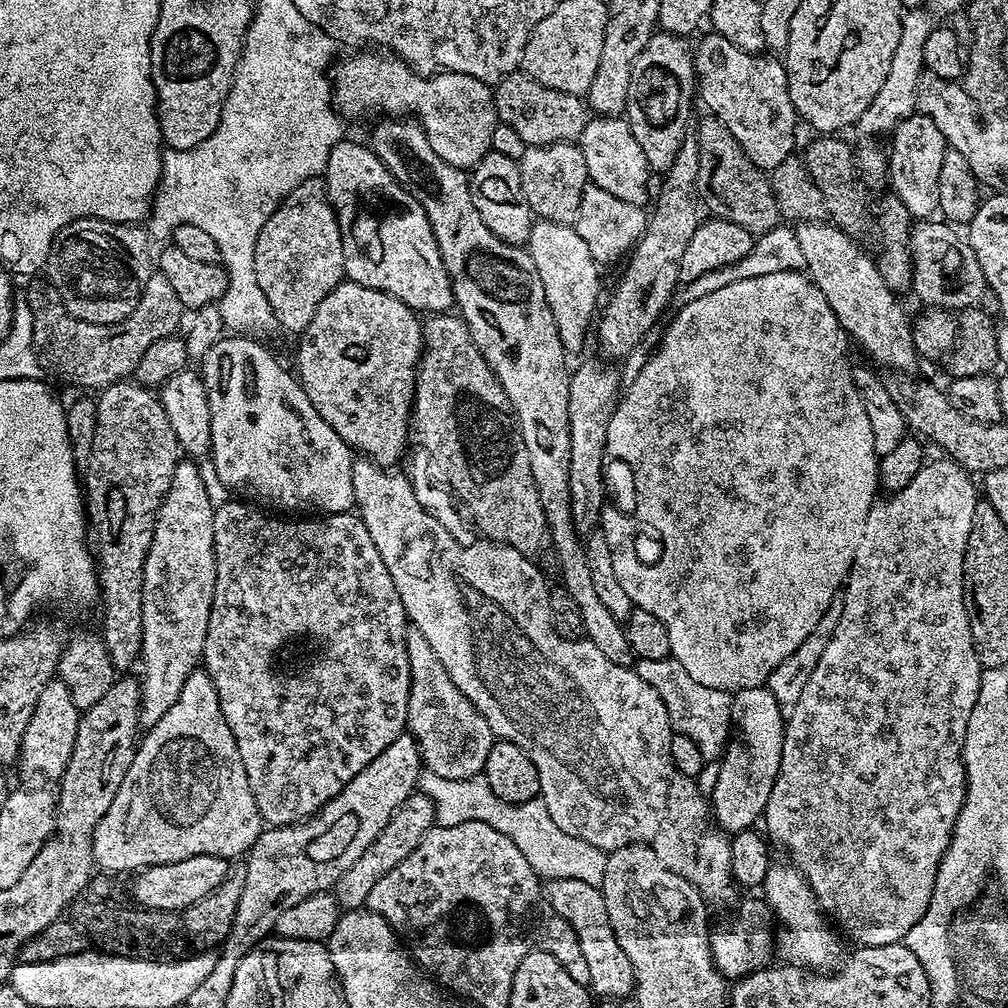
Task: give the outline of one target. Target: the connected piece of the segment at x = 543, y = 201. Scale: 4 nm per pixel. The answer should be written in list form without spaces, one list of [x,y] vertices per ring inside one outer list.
[[[575,143],[547,144],[541,148],[528,146],[518,163],[522,194],[526,194],[533,217],[571,225],[578,214],[578,202],[582,202],[584,189],[590,183],[582,150]]]

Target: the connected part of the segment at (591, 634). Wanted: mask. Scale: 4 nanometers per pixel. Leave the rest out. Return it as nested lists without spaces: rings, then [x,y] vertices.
[[[384,118],[380,125],[372,132],[372,140],[370,139],[370,147],[376,153],[376,157],[380,159],[386,166],[386,170],[390,170],[390,174],[394,174],[394,178],[399,184],[404,185],[417,202],[422,206],[422,210],[426,214],[426,218],[432,227],[434,238],[440,247],[442,254],[442,262],[448,271],[448,277],[452,280],[452,295],[454,297],[455,307],[458,309],[459,315],[462,317],[464,324],[470,330],[470,334],[474,338],[474,342],[478,346],[480,353],[486,358],[486,362],[490,366],[490,370],[494,370],[494,374],[498,378],[498,382],[502,382],[502,390],[506,390],[506,398],[512,407],[512,415],[516,417],[516,425],[520,428],[522,434],[522,442],[526,442],[526,454],[530,454],[530,474],[534,474],[534,486],[538,486],[538,498],[542,502],[542,510],[544,517],[548,523],[546,529],[547,539],[552,540],[552,546],[556,550],[556,558],[560,562],[560,574],[564,578],[562,587],[568,591],[570,598],[574,598],[574,602],[578,602],[578,610],[582,610],[582,618],[584,619],[584,635],[587,640],[594,642],[594,646],[598,646],[598,650],[602,650],[602,654],[606,654],[606,658],[610,658],[610,662],[615,664],[633,663],[632,647],[624,633],[624,626],[621,621],[614,618],[614,614],[610,614],[610,610],[606,610],[606,606],[598,598],[598,593],[594,591],[594,581],[590,578],[590,566],[588,565],[588,553],[586,551],[585,541],[582,539],[581,533],[578,531],[576,523],[572,520],[572,499],[570,498],[570,367],[568,368],[569,353],[564,347],[562,338],[558,334],[558,322],[554,322],[554,314],[550,314],[550,302],[546,302],[546,290],[542,290],[542,278],[538,278],[538,266],[534,266],[534,258],[528,253],[527,247],[518,244],[507,244],[502,238],[498,238],[498,234],[494,234],[490,230],[490,226],[486,226],[486,222],[482,222],[482,218],[478,218],[478,210],[472,201],[472,186],[469,177],[466,175],[465,169],[450,166],[450,162],[442,162],[442,158],[438,158],[438,154],[434,154],[430,142],[426,138],[423,126],[412,118]]]

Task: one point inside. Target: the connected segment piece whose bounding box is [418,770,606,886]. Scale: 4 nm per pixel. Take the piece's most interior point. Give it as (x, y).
(552, 852)

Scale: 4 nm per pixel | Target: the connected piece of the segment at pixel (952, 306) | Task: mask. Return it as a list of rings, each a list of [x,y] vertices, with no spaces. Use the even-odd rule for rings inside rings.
[[[944,220],[917,221],[909,232],[909,248],[912,262],[911,293],[926,308],[943,308],[945,311],[961,312],[975,307],[987,293],[985,274],[977,255],[967,239],[953,225]]]

